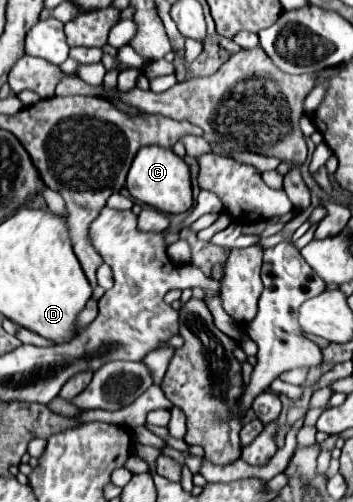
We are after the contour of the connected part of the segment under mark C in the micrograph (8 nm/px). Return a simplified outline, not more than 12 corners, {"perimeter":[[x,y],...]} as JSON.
{"perimeter":[[146,146],[130,166],[134,200],[164,214],[194,204],[190,168]]}

